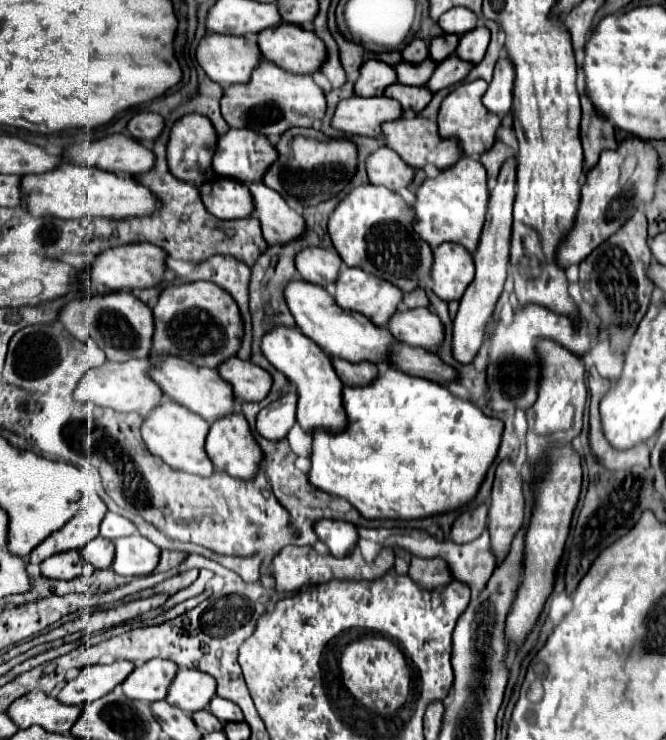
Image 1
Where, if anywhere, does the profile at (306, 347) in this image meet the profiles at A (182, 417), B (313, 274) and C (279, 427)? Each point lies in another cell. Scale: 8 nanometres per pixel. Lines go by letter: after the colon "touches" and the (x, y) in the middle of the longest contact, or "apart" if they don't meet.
A: apart
B: apart
C: touches (295, 405)

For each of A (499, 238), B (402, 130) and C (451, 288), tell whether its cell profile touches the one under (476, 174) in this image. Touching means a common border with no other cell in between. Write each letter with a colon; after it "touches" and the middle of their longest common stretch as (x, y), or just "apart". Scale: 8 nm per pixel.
A: touches (483, 223)
B: touches (450, 165)
C: touches (454, 242)

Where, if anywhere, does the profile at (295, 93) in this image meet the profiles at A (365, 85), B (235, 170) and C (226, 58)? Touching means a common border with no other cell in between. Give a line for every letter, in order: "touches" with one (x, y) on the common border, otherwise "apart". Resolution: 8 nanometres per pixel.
A: apart
B: touches (252, 130)
C: touches (247, 80)

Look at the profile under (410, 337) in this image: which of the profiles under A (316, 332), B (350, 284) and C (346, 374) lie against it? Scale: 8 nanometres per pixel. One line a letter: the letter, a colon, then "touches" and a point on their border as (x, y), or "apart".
A: touches (390, 333)
B: touches (391, 316)
C: apart

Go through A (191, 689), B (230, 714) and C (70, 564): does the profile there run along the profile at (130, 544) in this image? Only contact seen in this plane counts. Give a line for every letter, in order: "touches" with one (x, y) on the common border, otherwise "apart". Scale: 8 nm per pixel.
A: apart
B: apart
C: apart

